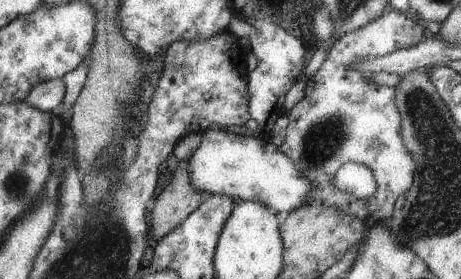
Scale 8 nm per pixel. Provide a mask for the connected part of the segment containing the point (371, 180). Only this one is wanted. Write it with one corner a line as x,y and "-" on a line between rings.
345,163
335,173
332,184
358,199
369,198
377,188
373,171
359,163

